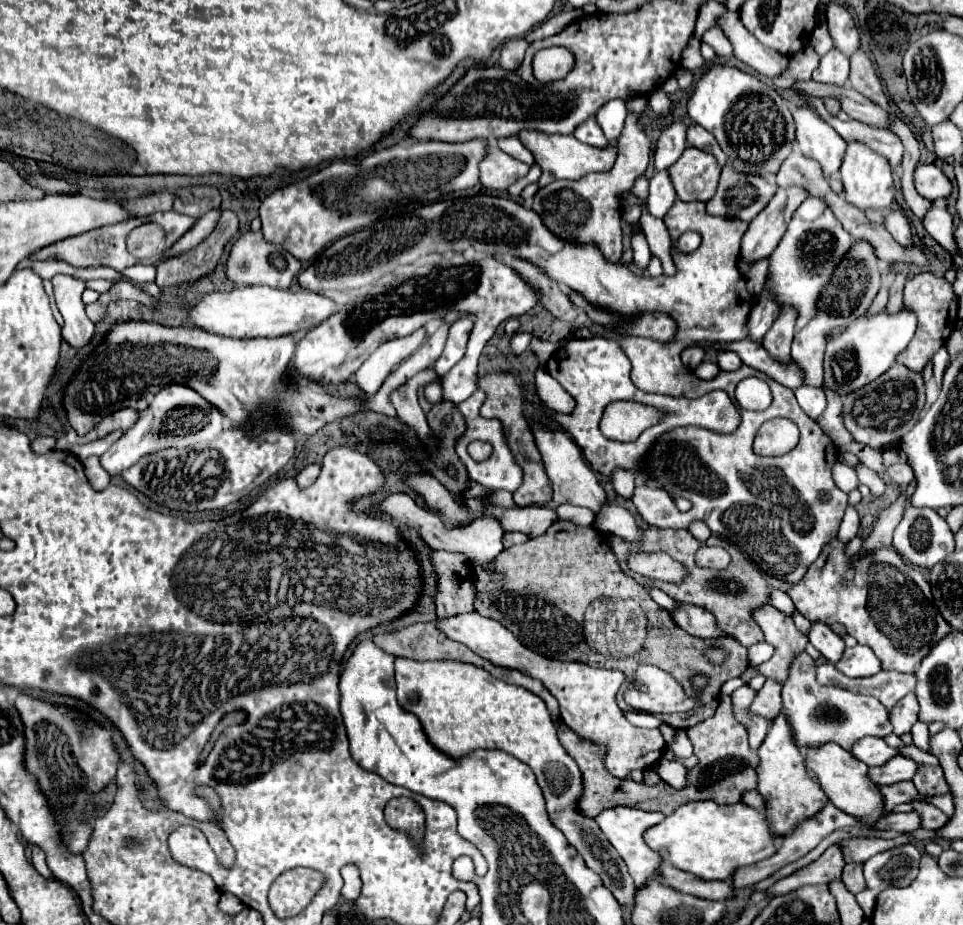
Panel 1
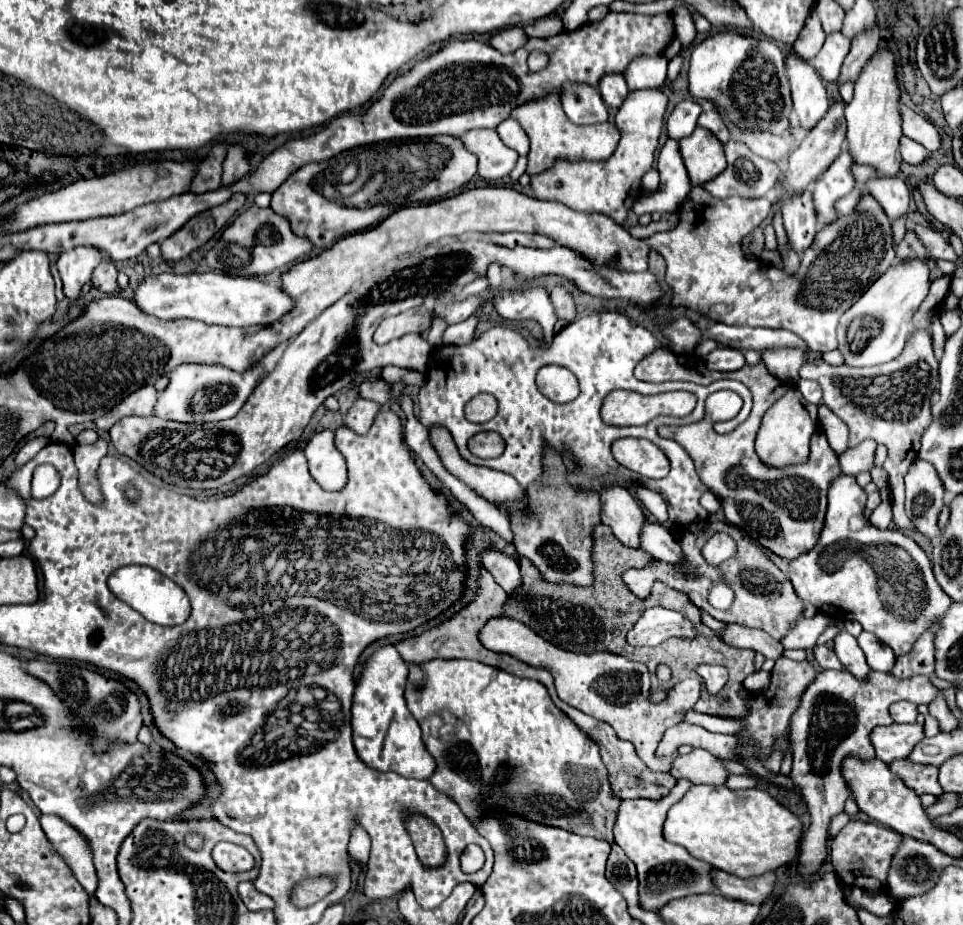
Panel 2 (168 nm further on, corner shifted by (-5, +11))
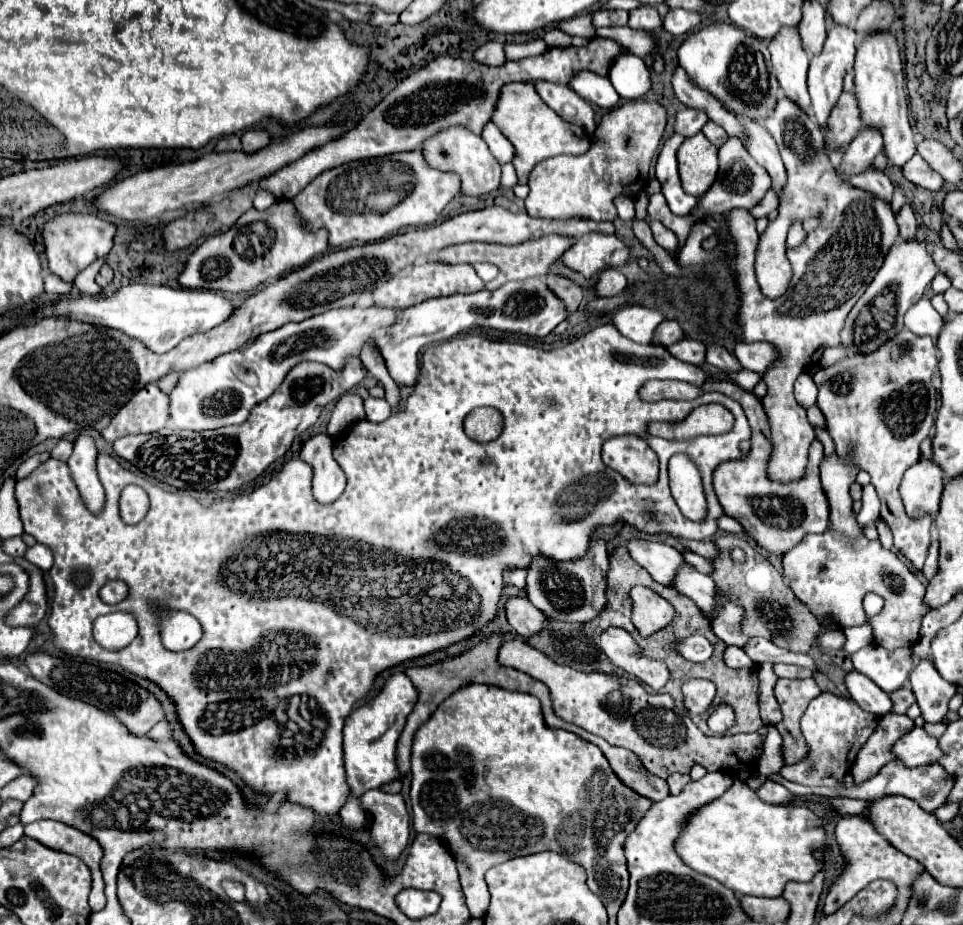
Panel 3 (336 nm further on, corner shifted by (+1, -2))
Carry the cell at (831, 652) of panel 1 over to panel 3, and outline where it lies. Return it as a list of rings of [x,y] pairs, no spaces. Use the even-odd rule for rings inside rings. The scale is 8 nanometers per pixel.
[[[852,670],[846,674],[846,686],[852,694],[852,700],[866,712],[874,716],[886,716],[892,712],[892,700],[890,694],[886,694],[882,688],[878,688],[874,682],[870,682],[860,672]]]

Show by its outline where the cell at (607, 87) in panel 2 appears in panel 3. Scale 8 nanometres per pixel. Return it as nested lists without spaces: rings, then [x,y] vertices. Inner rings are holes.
[[[576,72],[570,78],[570,88],[576,94],[580,94],[582,98],[586,98],[588,102],[594,102],[606,110],[614,108],[620,100],[620,96],[614,90],[614,86],[610,84],[610,80],[606,76],[594,74],[594,72]]]

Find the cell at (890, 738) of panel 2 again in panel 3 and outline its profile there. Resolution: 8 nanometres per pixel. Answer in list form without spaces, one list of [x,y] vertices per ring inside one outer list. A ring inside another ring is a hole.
[[[914,728],[906,736],[894,744],[894,754],[906,762],[906,766],[922,766],[932,764],[942,758],[942,748],[938,746],[938,738],[928,734],[924,728]]]

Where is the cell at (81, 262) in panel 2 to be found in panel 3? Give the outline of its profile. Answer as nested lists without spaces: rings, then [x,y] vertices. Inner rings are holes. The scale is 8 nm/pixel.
[[[58,214],[50,218],[44,228],[42,228],[42,238],[44,238],[44,248],[46,248],[46,258],[50,270],[60,276],[66,282],[72,282],[80,270],[90,266],[96,258],[106,256],[112,248],[112,240],[116,234],[116,224],[100,218],[98,214]]]

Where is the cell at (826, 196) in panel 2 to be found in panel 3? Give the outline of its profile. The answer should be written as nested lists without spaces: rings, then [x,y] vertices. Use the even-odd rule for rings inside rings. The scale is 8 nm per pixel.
[[[864,128],[858,132],[858,136],[850,142],[838,172],[844,180],[848,180],[850,174],[854,172],[862,172],[862,168],[866,168],[868,164],[872,164],[874,156],[882,150],[884,142],[882,142],[882,134],[876,128]]]

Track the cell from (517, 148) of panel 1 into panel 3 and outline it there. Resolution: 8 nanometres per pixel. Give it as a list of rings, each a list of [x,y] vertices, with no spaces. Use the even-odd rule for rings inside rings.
[[[490,122],[484,126],[482,130],[482,138],[484,142],[488,144],[490,152],[494,154],[494,158],[500,162],[500,164],[506,164],[512,160],[512,144],[506,140],[506,136]]]

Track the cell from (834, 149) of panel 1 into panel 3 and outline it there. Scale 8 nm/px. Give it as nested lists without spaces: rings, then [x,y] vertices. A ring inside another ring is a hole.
[[[798,26],[780,28],[776,36],[768,42],[768,50],[770,50],[772,66],[782,92],[790,96],[796,104],[802,104],[806,112],[812,112],[810,96],[806,88],[810,54],[802,46]]]

